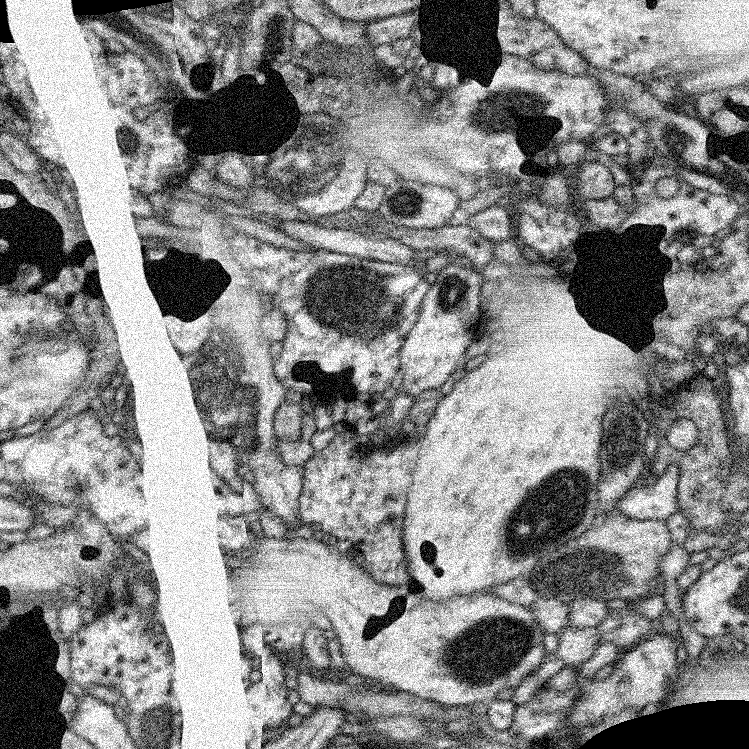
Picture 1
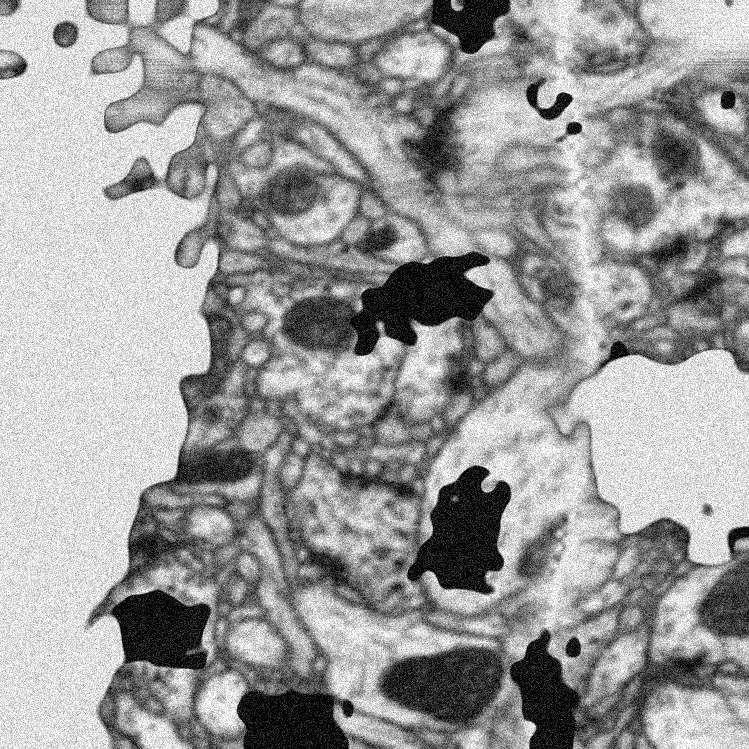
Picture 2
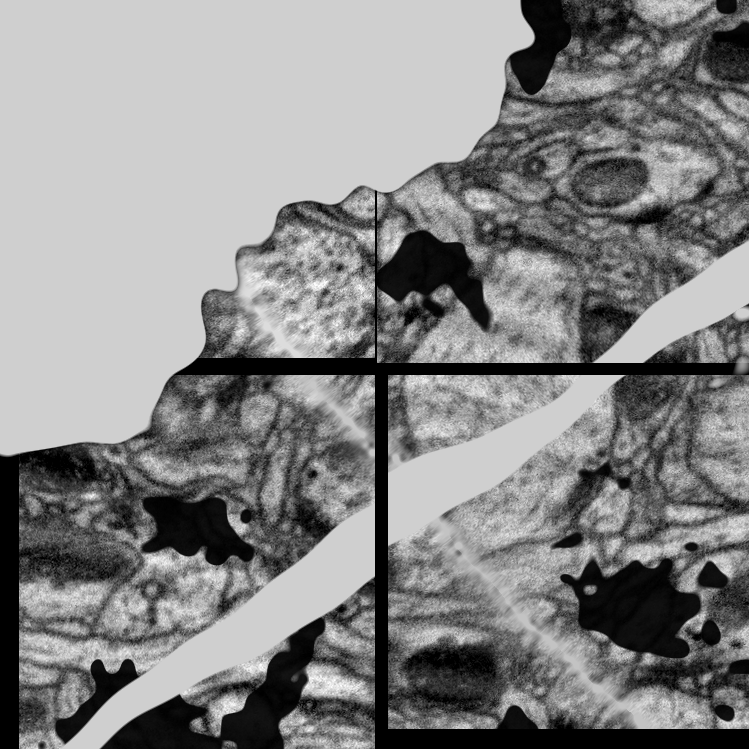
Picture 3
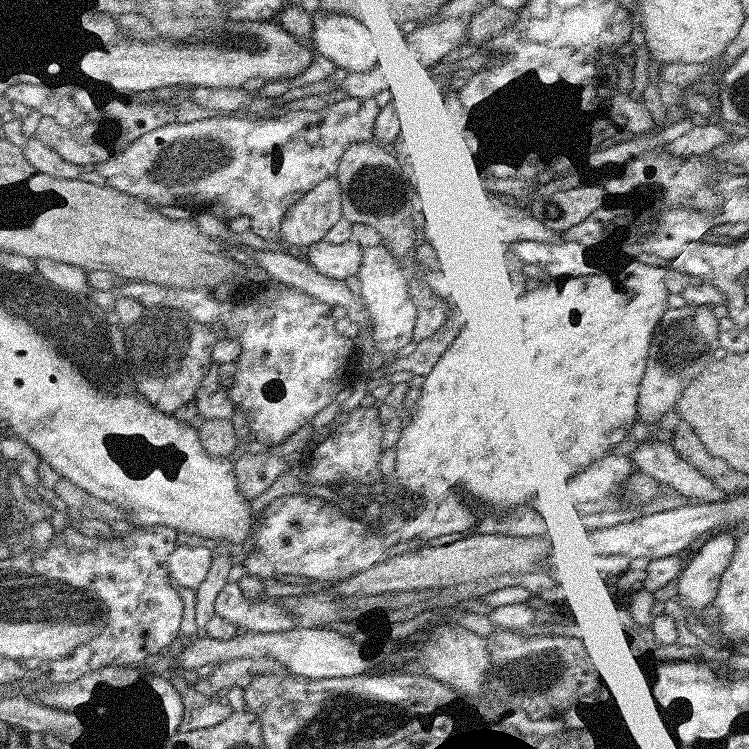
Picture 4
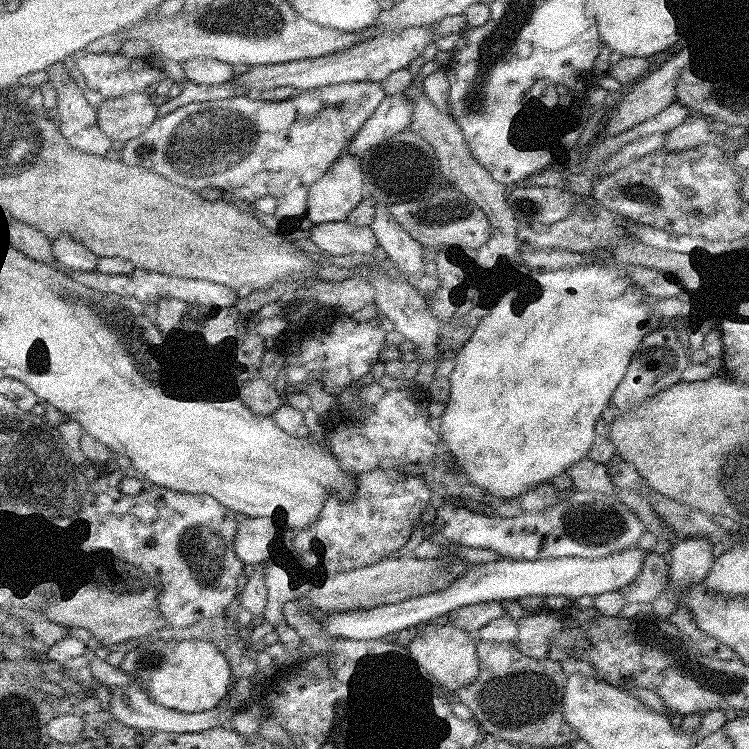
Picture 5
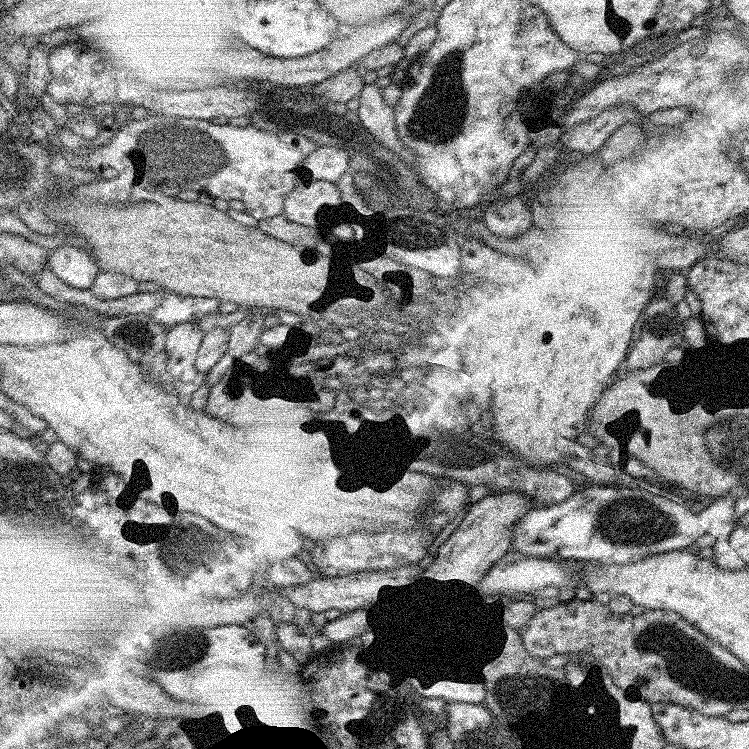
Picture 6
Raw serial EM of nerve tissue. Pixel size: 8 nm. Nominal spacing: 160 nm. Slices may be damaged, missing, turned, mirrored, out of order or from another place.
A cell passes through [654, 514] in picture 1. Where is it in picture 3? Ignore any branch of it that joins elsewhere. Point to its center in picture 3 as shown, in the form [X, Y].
[608, 513]

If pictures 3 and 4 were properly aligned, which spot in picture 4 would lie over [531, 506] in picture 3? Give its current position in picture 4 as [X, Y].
[511, 497]

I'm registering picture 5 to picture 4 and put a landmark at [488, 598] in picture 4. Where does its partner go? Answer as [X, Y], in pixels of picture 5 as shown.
[488, 617]

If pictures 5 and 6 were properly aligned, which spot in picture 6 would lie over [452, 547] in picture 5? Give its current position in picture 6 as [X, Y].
[481, 542]

